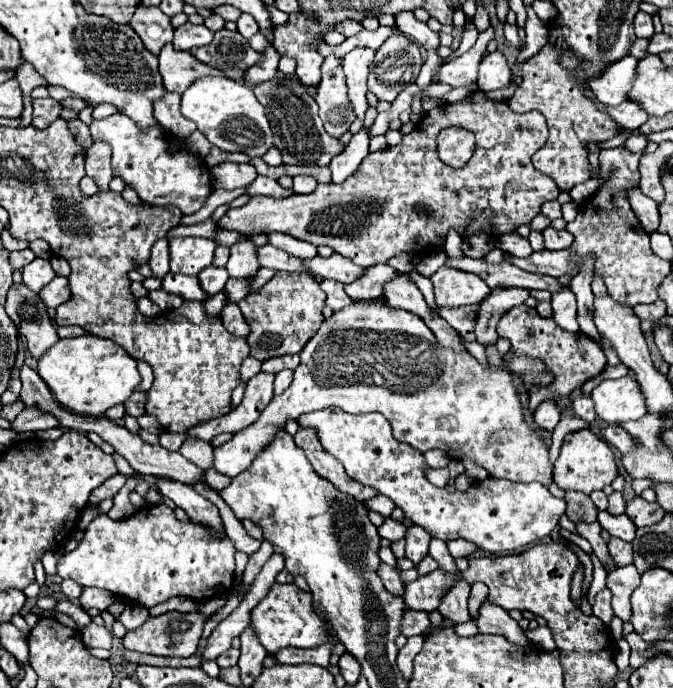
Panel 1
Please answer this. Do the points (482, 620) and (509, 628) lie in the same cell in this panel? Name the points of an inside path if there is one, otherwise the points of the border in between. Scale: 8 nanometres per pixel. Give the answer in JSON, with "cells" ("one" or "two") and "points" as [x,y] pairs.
{"cells":"one","points":[[496,622]]}

